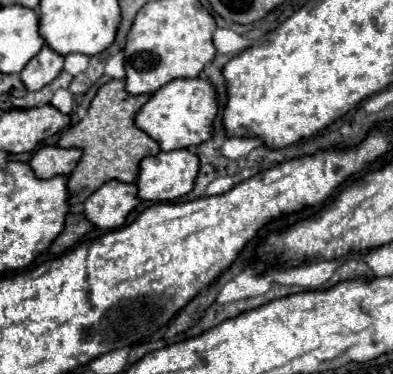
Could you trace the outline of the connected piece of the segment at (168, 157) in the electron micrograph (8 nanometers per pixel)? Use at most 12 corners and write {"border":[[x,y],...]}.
{"border":[[158,152],[140,162],[138,198],[172,202],[192,190],[198,156]]}

